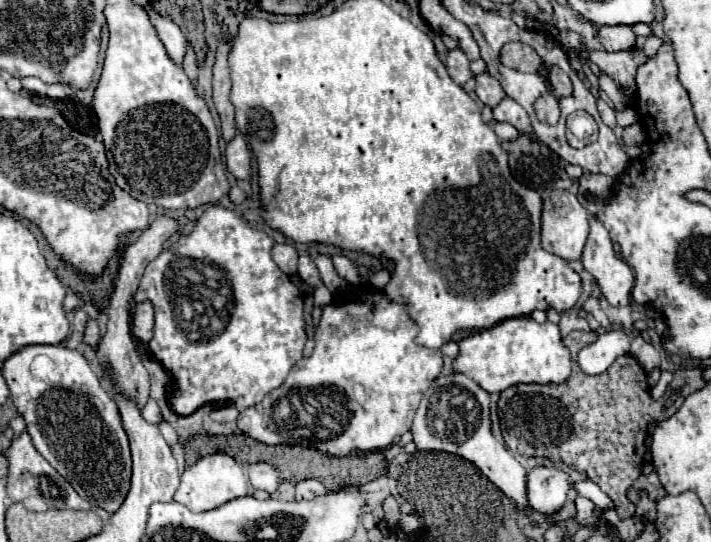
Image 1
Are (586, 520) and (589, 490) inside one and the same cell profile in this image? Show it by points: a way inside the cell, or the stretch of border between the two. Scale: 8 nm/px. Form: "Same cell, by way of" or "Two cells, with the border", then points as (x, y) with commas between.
Two cells, with the border (578, 495), (584, 496), (585, 498), (589, 498), (589, 500), (591, 500), (593, 504), (596, 504), (596, 507), (599, 510), (601, 510)

